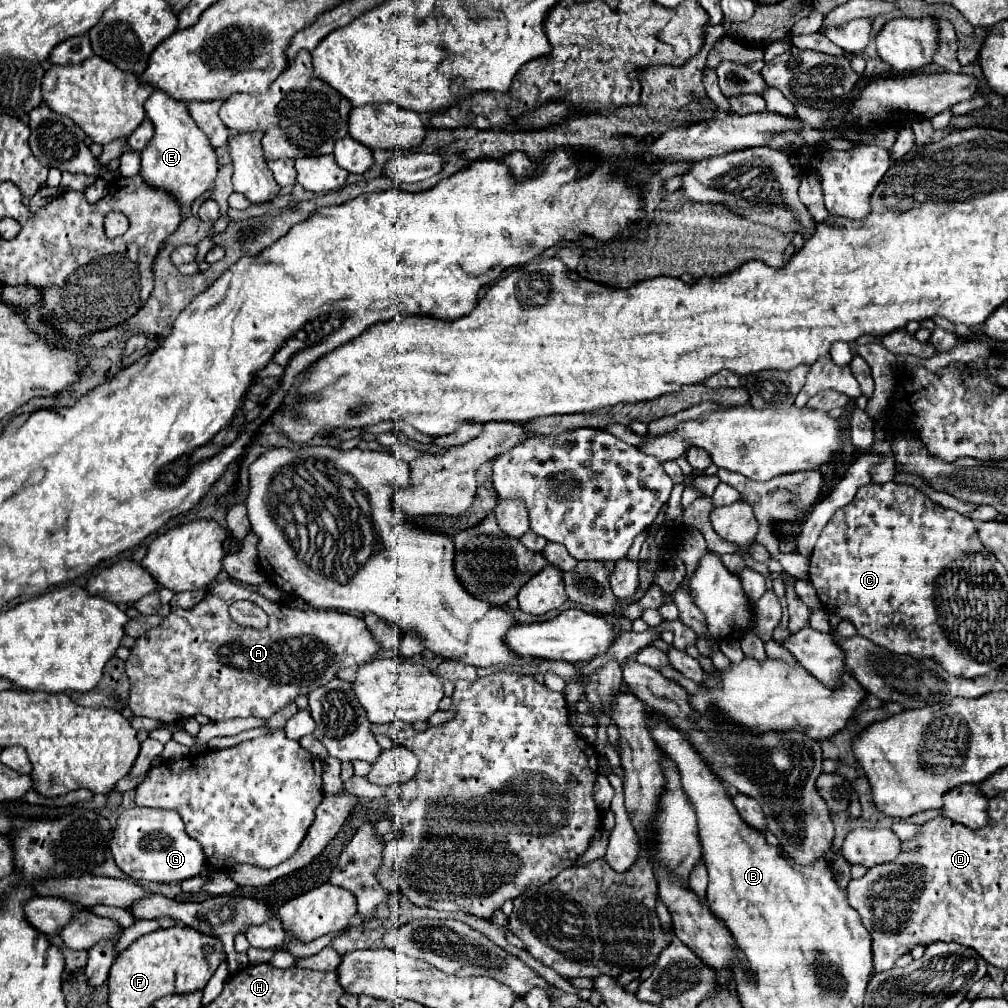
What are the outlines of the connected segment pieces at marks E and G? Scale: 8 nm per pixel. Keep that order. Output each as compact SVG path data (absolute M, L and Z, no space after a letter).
M155 90L145 102L145 112L155 126L155 134L153 140L149 140L149 144L141 152L139 174L145 178L147 184L173 194L181 208L191 208L193 202L215 184L217 154L211 148L209 138L193 122L185 102L171 98L161 90Z
M137 806L131 810L123 810L119 814L117 826L113 828L109 848L121 872L139 882L183 882L187 878L199 876L205 866L203 848L185 834L181 816L177 812L161 808Z

